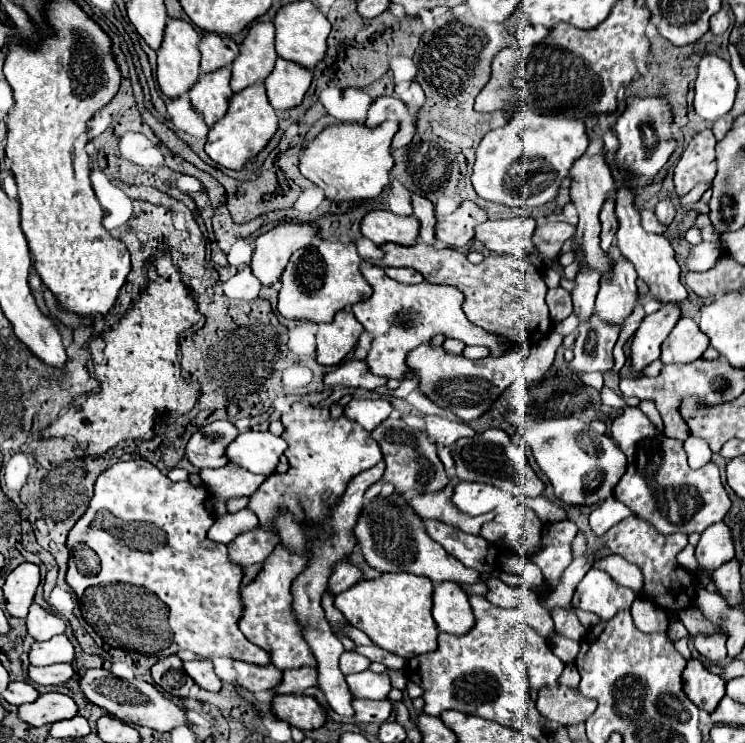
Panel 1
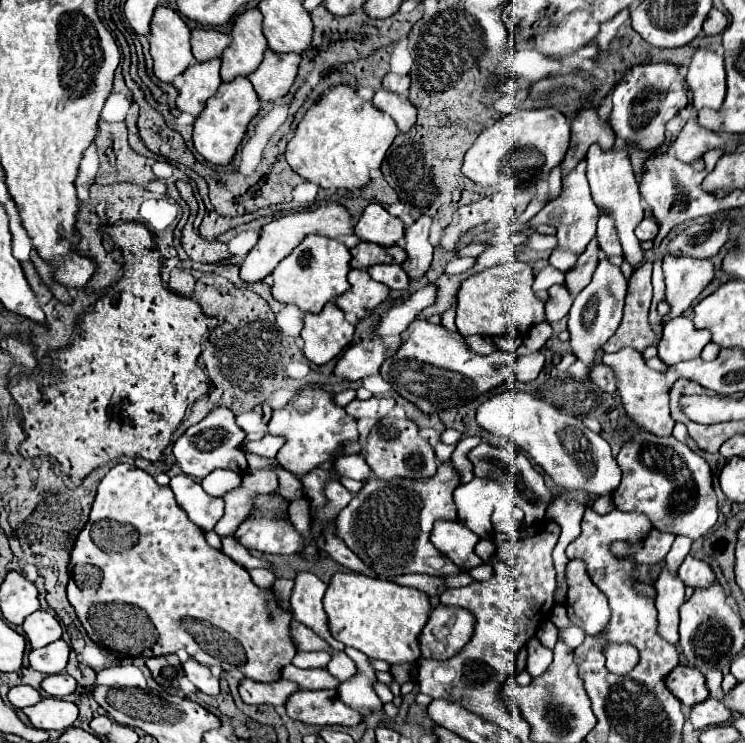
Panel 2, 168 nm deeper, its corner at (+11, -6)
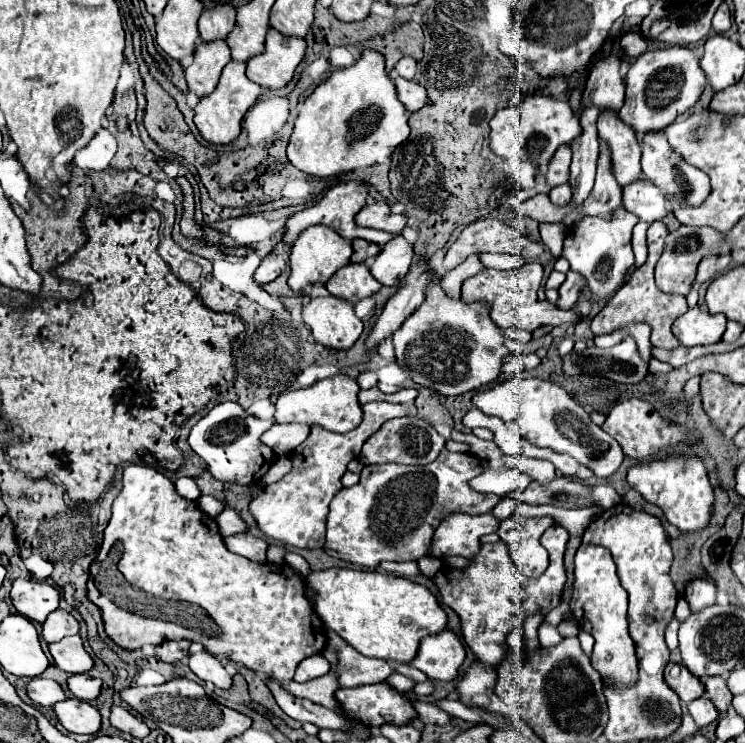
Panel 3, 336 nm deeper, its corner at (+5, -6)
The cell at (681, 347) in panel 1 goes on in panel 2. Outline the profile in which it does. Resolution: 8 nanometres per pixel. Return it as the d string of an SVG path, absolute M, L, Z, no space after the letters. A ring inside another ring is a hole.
M680 315L676 319L666 321L664 337L658 345L658 357L668 365L694 359L702 353L710 339L712 337L708 335L708 331L698 331L692 319Z

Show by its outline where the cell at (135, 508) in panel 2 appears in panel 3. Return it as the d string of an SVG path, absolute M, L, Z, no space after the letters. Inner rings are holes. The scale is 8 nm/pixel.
M132 463L132 465L124 467L122 489L112 503L112 517L110 517L106 529L104 529L104 539L102 539L100 551L98 551L98 555L96 555L96 559L90 567L90 575L92 575L92 579L88 583L86 597L88 597L88 601L92 601L100 609L106 635L118 647L122 647L126 651L136 651L136 649L142 649L144 645L162 645L164 641L186 639L186 641L192 641L192 643L202 643L202 647L214 657L228 657L234 663L240 663L240 665L244 665L244 667L248 667L256 673L264 673L266 677L282 683L282 681L290 681L294 677L294 669L302 659L306 659L310 655L316 655L316 653L322 653L322 649L326 647L326 631L324 631L322 619L314 613L314 609L310 607L310 603L306 599L304 579L298 573L294 573L288 565L256 563L256 561L250 561L242 555L230 553L226 549L224 541L222 541L222 535L218 533L216 521L210 515L202 513L196 501L190 501L190 499L182 497L174 489L174 483L168 477L164 477L162 473L158 473L156 469L146 467L146 465Z

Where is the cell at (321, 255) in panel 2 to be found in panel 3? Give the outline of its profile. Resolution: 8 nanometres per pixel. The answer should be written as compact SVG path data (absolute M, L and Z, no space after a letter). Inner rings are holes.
M322 225L308 227L308 229L302 231L302 235L298 235L298 239L294 241L292 255L290 255L288 287L290 287L294 293L300 293L300 291L302 291L304 287L308 287L308 285L316 285L316 283L326 285L340 267L346 267L346 265L350 263L350 255L352 255L352 243L346 241L344 237L340 237L334 229L322 227Z

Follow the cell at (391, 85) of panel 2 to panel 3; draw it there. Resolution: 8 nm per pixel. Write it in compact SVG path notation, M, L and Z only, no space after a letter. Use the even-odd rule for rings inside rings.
M402 57L402 59L396 63L394 71L396 71L400 77L412 81L412 79L416 77L416 61L414 61L412 57Z

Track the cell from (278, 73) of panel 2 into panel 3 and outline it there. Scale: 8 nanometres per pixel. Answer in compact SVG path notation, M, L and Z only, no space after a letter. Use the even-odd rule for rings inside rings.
M270 29L262 55L250 59L246 75L264 89L282 89L292 81L306 51L304 39L284 39Z

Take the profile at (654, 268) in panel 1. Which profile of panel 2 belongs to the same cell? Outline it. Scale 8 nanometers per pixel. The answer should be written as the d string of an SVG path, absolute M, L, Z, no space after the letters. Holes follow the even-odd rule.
M592 145L588 149L586 155L588 161L588 181L590 181L590 189L592 189L592 197L594 203L604 209L614 221L616 221L616 229L618 229L618 237L622 243L622 251L624 251L624 259L636 267L638 263L644 261L644 251L638 245L638 239L634 235L636 225L642 221L644 217L644 209L640 205L640 191L638 191L638 183L634 177L634 169L630 163L630 155L626 149L610 149L610 151L602 151L598 145Z

